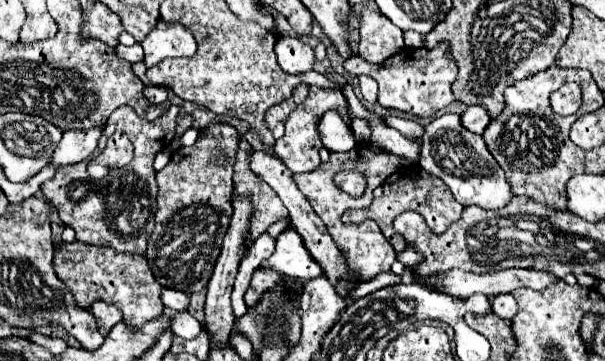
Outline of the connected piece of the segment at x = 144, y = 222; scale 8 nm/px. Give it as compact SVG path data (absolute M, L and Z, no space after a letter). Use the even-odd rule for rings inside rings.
M121 106L109 116L98 146L99 150L102 151L106 147L108 138L115 130L121 130L121 132L125 132L129 136L129 140L135 146L135 156L125 168L121 168L121 174L111 174L111 176L107 176L103 180L93 180L89 176L89 172L87 172L88 162L83 160L79 164L65 166L61 172L55 174L55 178L47 180L41 186L45 198L59 212L63 224L67 224L67 226L71 226L75 230L75 238L79 242L95 244L95 246L109 246L109 248L113 248L117 252L131 252L131 254L145 254L147 252L147 242L149 242L151 230L155 226L155 212L157 212L157 182L155 182L153 158L155 158L157 152L165 150L171 144L171 140L175 138L175 128L177 128L179 118L181 118L179 106L171 106L163 116L159 116L159 120L153 120L153 122L141 118L131 106Z

